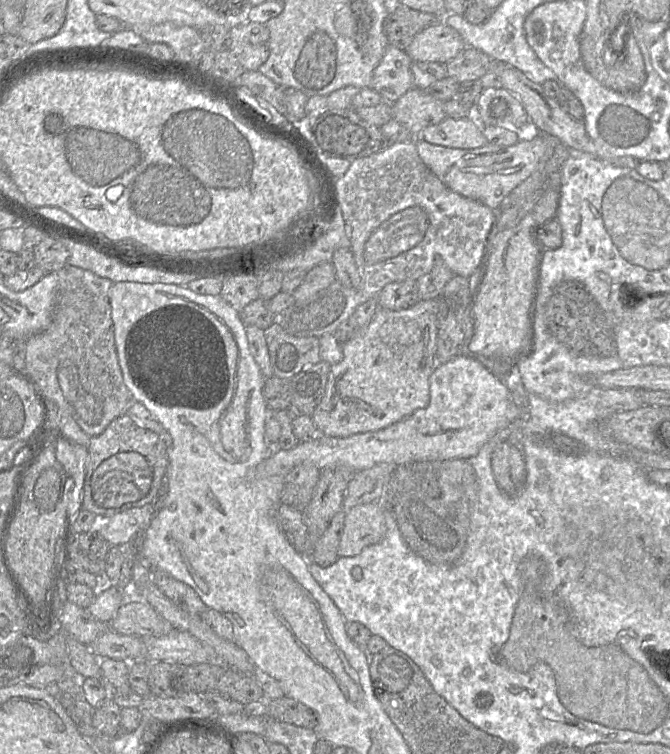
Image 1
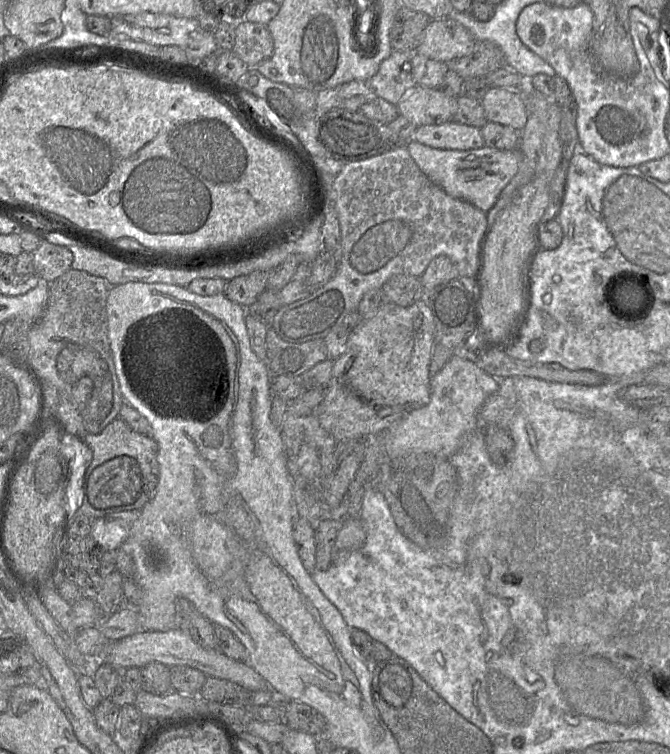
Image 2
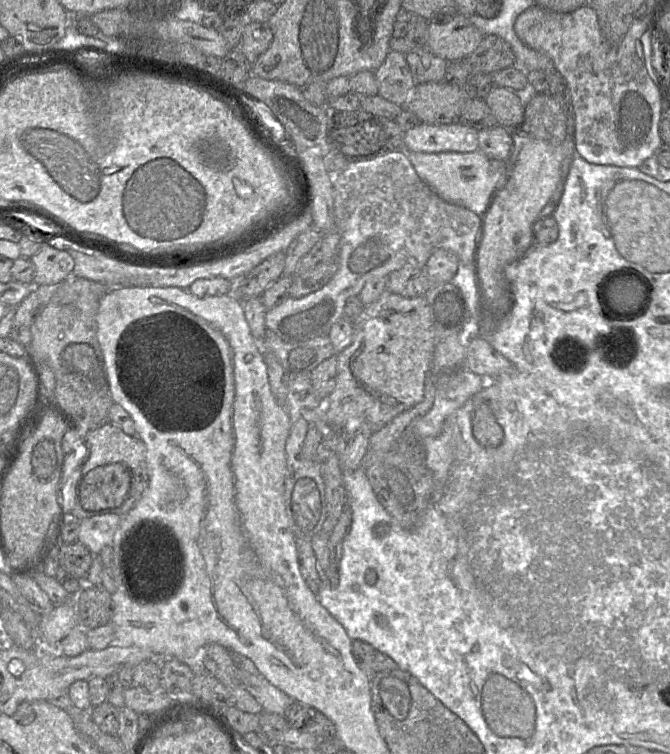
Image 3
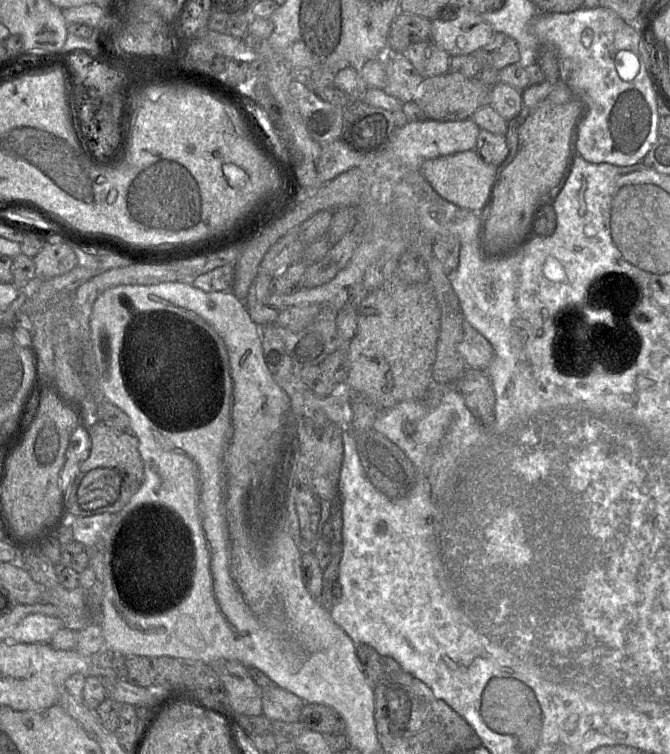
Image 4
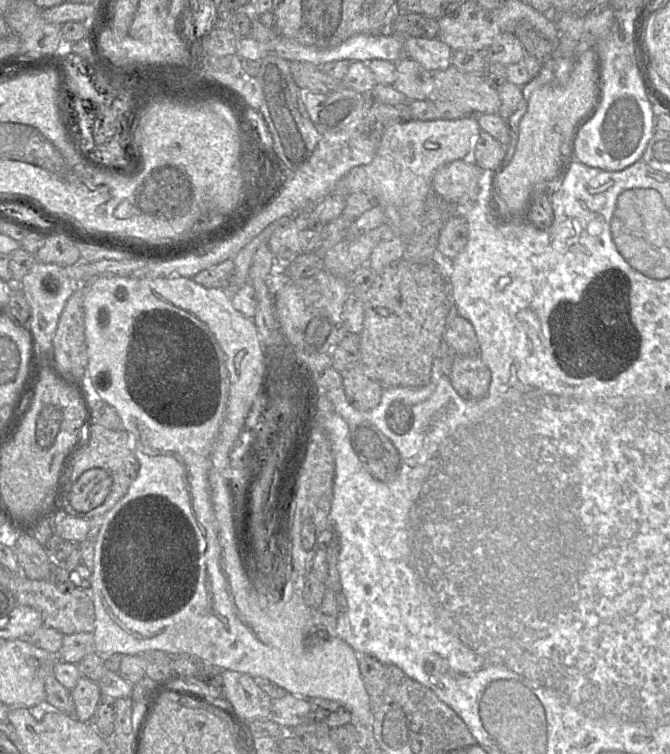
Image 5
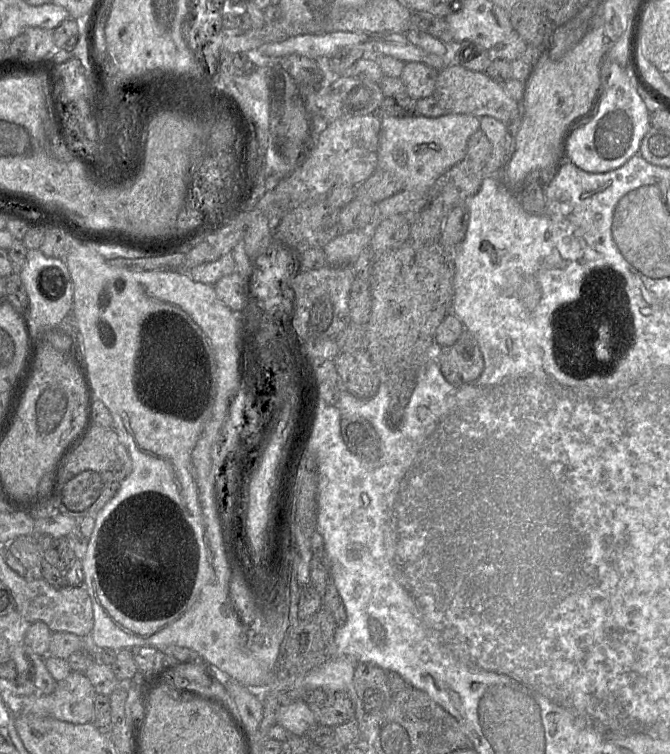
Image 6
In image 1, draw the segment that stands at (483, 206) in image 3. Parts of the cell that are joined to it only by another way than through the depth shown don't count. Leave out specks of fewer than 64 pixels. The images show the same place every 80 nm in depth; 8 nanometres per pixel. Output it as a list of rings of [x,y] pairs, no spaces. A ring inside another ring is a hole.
[[[539,134],[531,140],[519,140],[511,146],[486,144],[475,149],[457,149],[431,144],[419,136],[415,136],[417,152],[423,163],[449,189],[472,200],[476,200],[495,210],[503,199],[519,184],[526,180],[538,167],[545,164],[553,155],[554,147],[560,143],[555,138]]]

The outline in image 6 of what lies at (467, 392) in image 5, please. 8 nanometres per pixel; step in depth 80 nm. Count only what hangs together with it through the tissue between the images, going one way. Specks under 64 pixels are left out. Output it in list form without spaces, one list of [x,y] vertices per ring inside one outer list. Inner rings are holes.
[[[465,329],[453,345],[442,347],[439,366],[451,384],[474,384],[478,380],[484,368],[484,360],[470,331]]]

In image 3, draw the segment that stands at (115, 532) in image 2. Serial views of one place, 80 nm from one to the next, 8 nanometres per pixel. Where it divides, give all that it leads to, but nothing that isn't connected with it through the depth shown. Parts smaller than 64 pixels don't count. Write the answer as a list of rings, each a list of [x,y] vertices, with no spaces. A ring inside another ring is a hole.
[[[108,513],[80,520],[78,542],[87,546],[94,555],[100,554],[104,547],[110,546],[112,543],[113,536],[119,527],[121,519],[122,515]]]

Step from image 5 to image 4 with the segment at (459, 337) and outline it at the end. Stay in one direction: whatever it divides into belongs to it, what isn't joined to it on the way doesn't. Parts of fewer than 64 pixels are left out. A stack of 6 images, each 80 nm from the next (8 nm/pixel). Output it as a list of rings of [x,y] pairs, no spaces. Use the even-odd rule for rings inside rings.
[[[466,320],[463,325],[463,336],[459,342],[458,350],[465,359],[467,369],[486,370],[494,357],[492,345]]]

